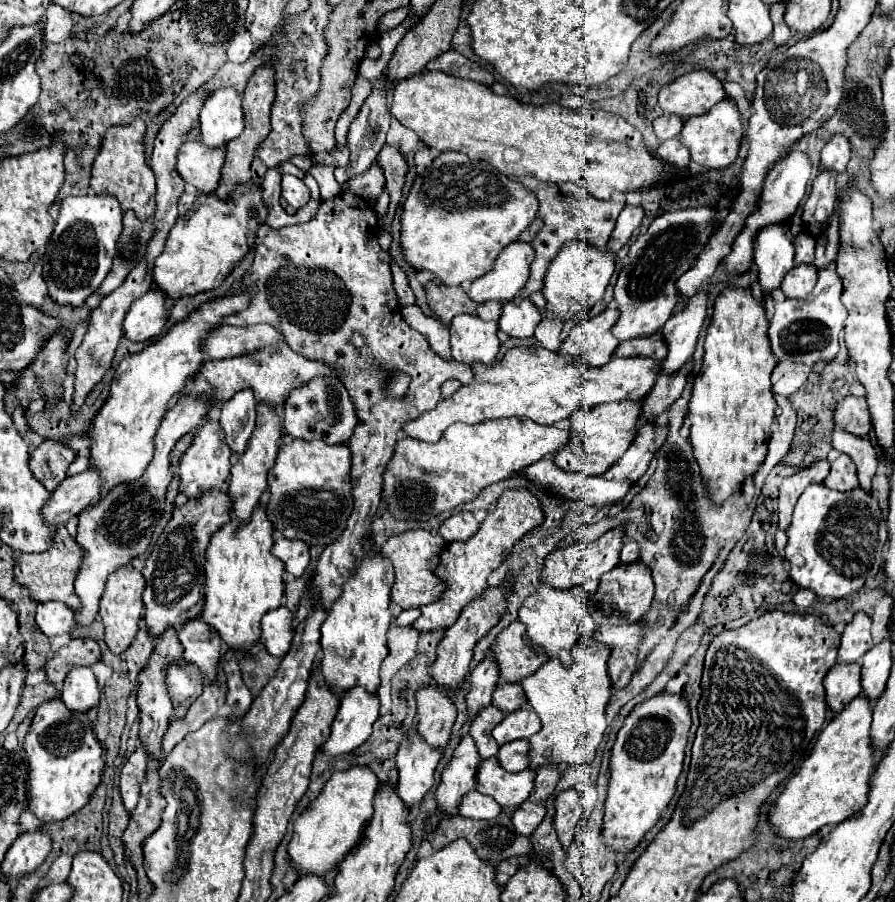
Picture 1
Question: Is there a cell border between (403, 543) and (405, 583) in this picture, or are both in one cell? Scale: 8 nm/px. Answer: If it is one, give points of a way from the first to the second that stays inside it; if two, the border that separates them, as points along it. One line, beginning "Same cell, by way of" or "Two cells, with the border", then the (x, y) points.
Same cell, by way of (409, 565)

